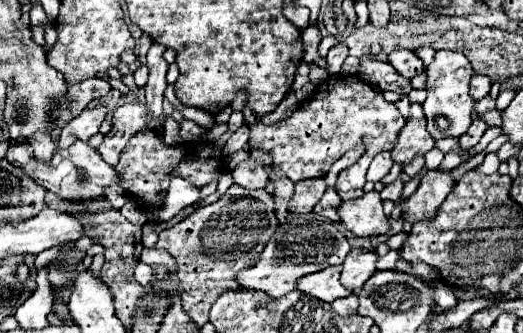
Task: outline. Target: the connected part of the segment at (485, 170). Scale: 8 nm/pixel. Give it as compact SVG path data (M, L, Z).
M489 153L485 156L485 159L481 165L476 167L477 170L485 175L491 175L498 171L500 161L498 159L497 153Z

